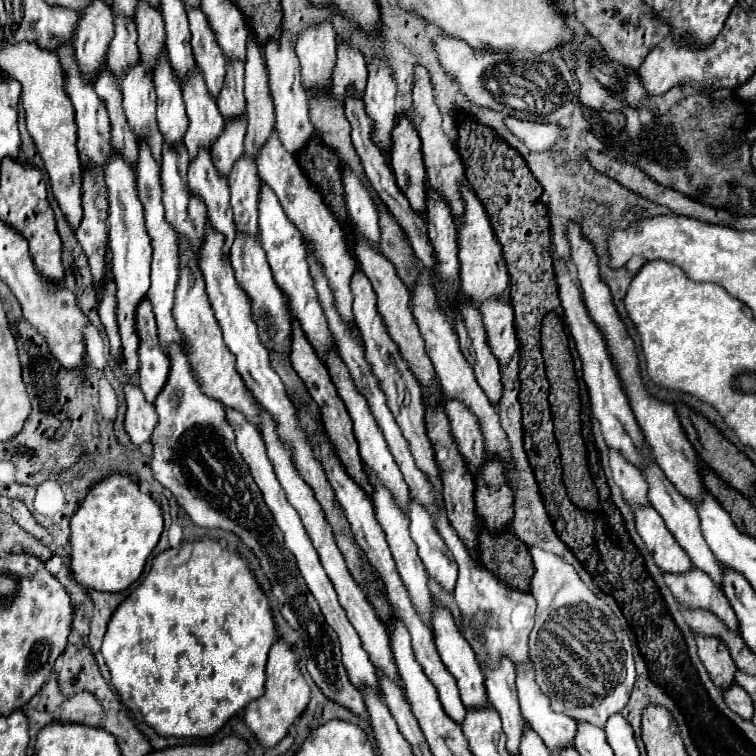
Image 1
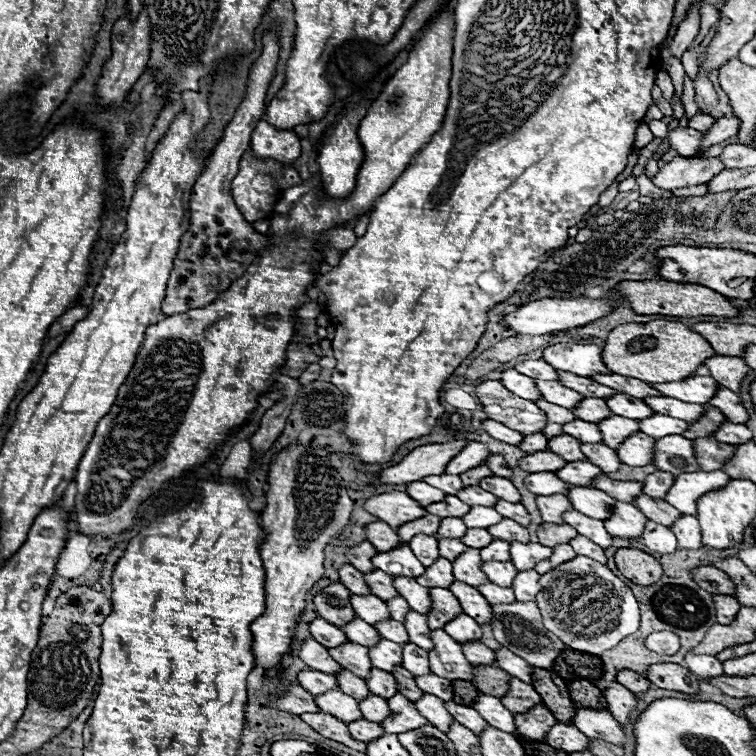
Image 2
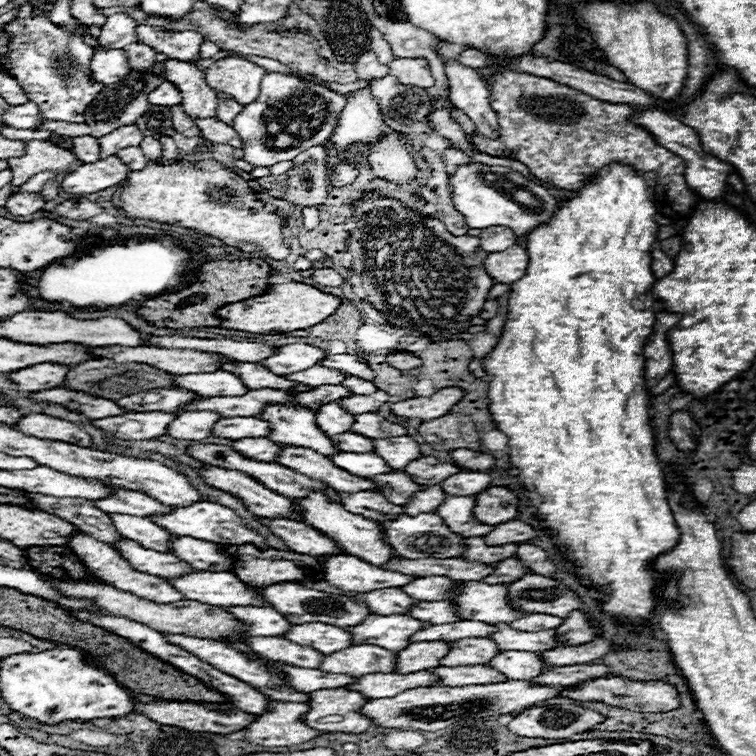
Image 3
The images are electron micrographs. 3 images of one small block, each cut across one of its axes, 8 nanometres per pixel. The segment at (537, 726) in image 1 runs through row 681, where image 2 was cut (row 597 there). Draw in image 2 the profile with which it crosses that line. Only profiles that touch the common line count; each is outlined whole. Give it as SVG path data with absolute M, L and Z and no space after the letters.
M520 570L512 582L512 588L516 592L516 600L520 600L520 602L534 600L536 594L540 592L538 578L540 578L540 574L536 570Z

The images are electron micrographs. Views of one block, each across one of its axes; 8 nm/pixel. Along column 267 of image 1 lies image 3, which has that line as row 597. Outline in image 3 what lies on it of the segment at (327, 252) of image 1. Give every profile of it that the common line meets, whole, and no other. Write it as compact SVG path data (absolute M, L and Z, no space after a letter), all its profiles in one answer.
M76 532L68 538L68 548L76 554L76 558L82 560L82 564L98 578L104 578L104 582L112 582L116 586L120 586L120 590L128 590L140 598L148 598L152 602L160 602L160 604L168 604L168 602L176 602L176 600L184 600L184 596L172 586L168 584L164 578L158 578L158 576L152 576L152 574L146 574L146 572L138 572L134 570L124 558L120 558L118 550L112 548L110 544L104 544L104 542L98 542L82 532Z

